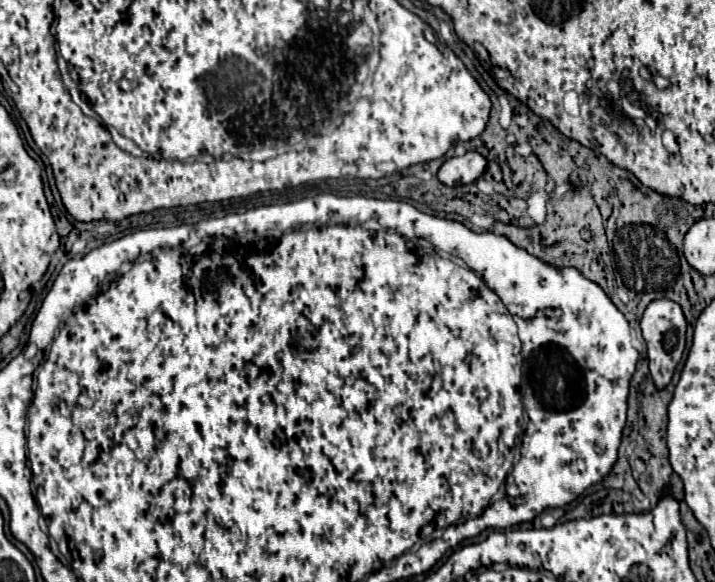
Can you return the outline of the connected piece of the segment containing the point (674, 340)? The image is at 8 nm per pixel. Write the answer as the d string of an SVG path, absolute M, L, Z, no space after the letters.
M658 299L646 307L640 327L642 327L644 341L648 345L648 361L650 361L652 381L654 381L656 389L664 389L672 381L676 365L680 363L682 353L684 353L684 333L686 333L684 313L678 303L668 301L668 299Z

